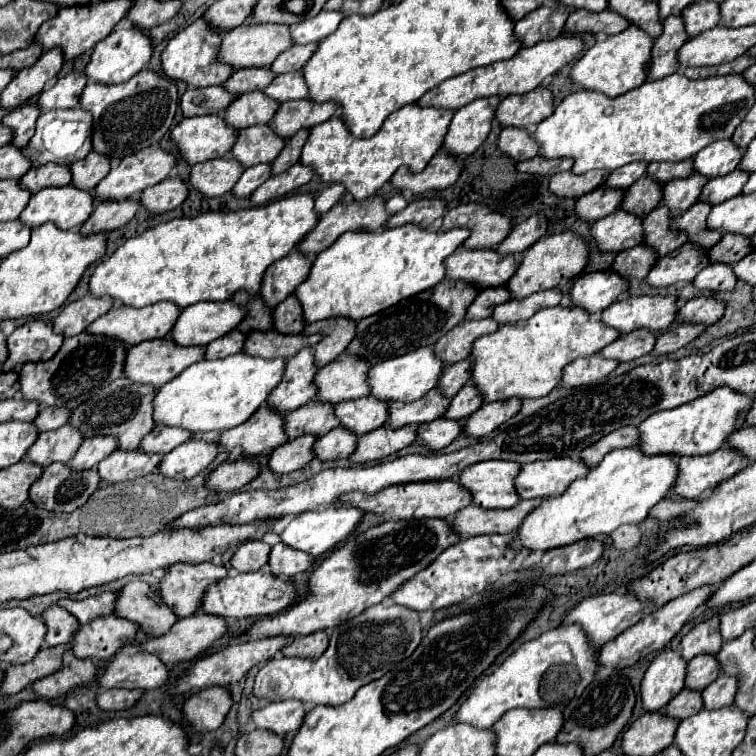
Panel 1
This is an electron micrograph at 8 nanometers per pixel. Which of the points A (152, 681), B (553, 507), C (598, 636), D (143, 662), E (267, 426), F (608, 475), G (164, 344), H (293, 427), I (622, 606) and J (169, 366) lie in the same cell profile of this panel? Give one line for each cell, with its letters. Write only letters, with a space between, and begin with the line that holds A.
A D
B F
C I
E
G J
H

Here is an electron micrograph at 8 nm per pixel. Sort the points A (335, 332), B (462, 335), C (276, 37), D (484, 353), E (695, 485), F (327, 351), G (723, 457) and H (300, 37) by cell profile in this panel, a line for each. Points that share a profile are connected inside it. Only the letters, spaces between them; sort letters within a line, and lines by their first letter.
A F
B
C
D
E G
H

